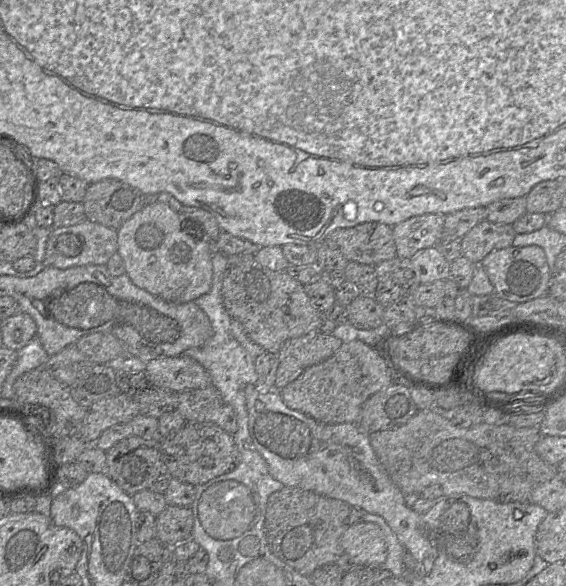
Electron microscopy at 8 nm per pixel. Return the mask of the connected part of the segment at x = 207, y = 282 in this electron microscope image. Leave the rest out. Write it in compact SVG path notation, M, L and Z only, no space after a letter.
M154 203L144 206L141 210L137 211L131 218L125 221L117 230L117 253L120 255L124 262L125 274L131 279L133 284L137 287L146 290L150 294L161 298L167 302L172 303L187 303L195 301L200 296L208 293L212 286L212 262L211 251L209 248L209 242L204 239L204 232L201 229L201 238L196 238L184 231L185 219L183 216L172 209L170 206L164 203Z

